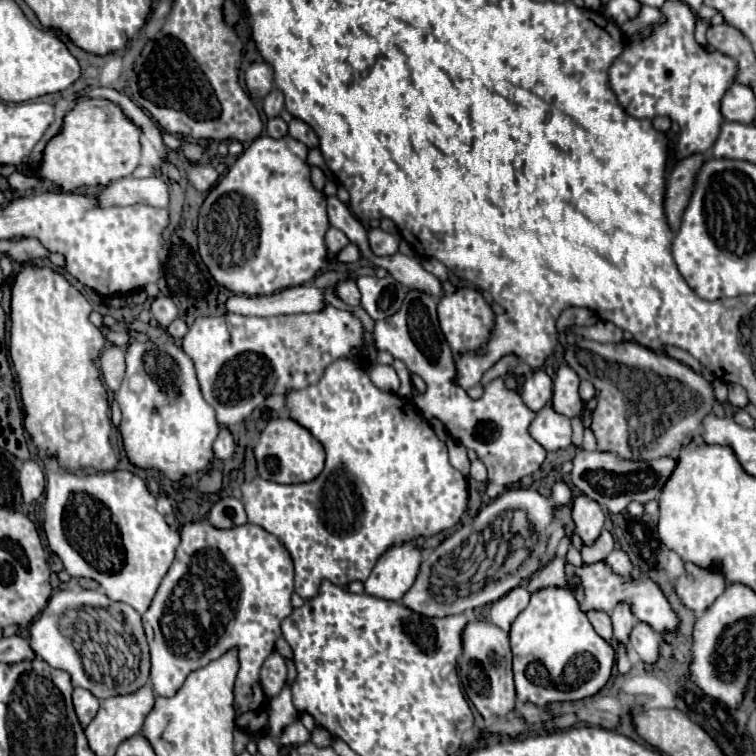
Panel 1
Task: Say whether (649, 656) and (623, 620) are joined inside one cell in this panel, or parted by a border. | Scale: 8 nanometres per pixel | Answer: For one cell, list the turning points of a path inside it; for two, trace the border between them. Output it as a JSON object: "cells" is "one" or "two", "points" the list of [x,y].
{"cells":"two","points":[[628,647],[630,633],[632,632],[632,629],[634,628],[634,625],[637,623],[637,621]]}

